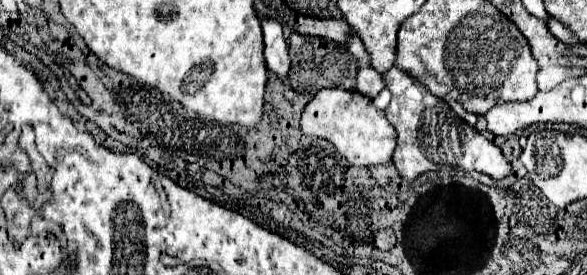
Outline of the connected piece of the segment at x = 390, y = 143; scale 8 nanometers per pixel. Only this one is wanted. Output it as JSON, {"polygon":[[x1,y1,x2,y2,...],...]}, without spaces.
{"polygon":[[321,89,301,113,301,131,303,135,329,141,355,167,389,163,397,141,397,133,385,119,383,111,379,111,373,101,359,91,345,89]]}

